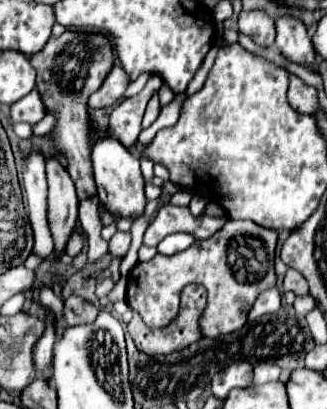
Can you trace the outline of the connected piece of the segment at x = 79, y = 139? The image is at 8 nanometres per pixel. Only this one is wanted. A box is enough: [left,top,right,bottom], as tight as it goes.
[31,31,115,199]

